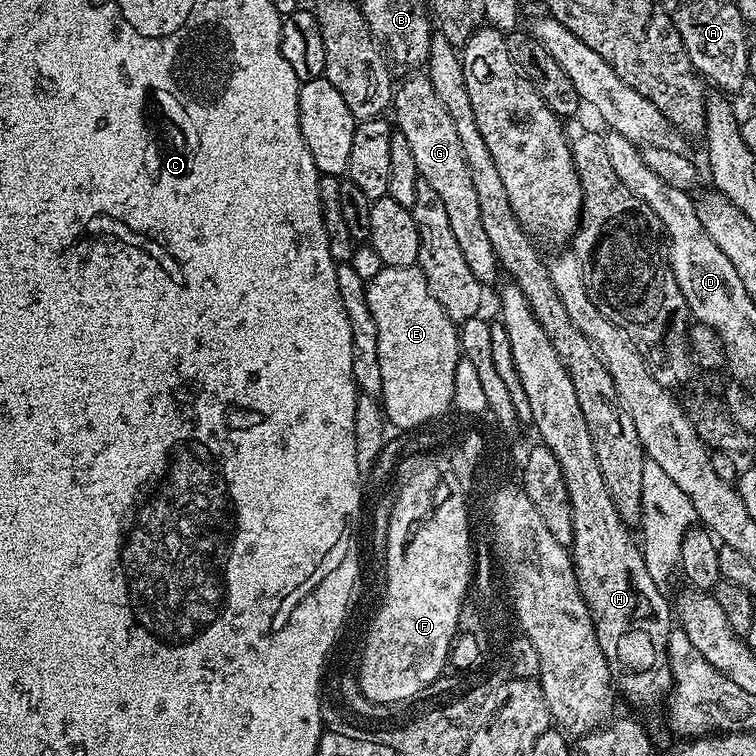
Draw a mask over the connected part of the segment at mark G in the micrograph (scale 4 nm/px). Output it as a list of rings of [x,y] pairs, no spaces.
[[[408,74],[404,81],[397,83],[394,88],[391,107],[396,110],[396,120],[394,119],[395,127],[406,138],[407,144],[410,146],[410,151],[414,153],[414,163],[418,166],[418,174],[421,180],[425,180],[427,184],[438,190],[438,198],[442,198],[442,206],[446,206],[446,218],[450,218],[450,230],[454,230],[454,239],[458,241],[458,247],[462,250],[462,258],[466,258],[466,266],[470,266],[470,274],[474,274],[474,278],[481,286],[489,286],[496,280],[496,275],[501,275],[501,267],[496,263],[496,255],[494,254],[494,246],[490,246],[490,238],[486,235],[486,230],[482,226],[482,214],[478,207],[478,194],[474,191],[474,178],[470,178],[470,168],[466,162],[466,154],[462,150],[462,142],[458,139],[458,132],[454,130],[454,120],[450,118],[450,114],[446,114],[446,106],[442,106],[438,94],[434,94],[434,86],[428,81],[427,75],[424,74]]]

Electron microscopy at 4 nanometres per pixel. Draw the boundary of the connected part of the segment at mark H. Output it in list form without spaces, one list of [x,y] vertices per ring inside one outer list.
[[[505,283],[500,292],[499,323],[504,325],[506,335],[510,338],[510,350],[514,350],[514,366],[518,366],[518,378],[522,378],[522,390],[526,390],[526,399],[530,402],[532,415],[531,427],[536,427],[539,439],[558,458],[558,466],[562,466],[562,474],[566,482],[566,490],[572,507],[572,543],[570,555],[576,568],[576,581],[580,593],[588,609],[592,611],[592,625],[598,638],[598,646],[602,646],[602,654],[612,672],[615,685],[626,695],[636,700],[656,700],[667,697],[672,691],[672,671],[668,661],[668,639],[674,631],[674,608],[664,597],[665,589],[650,578],[650,570],[646,570],[644,554],[639,543],[632,541],[629,525],[618,514],[614,502],[610,498],[610,490],[606,490],[606,482],[602,482],[602,470],[598,470],[598,458],[594,454],[594,442],[590,438],[590,430],[586,427],[586,418],[582,418],[582,406],[578,406],[578,394],[574,394],[574,382],[570,382],[570,374],[558,358],[558,350],[554,350],[554,342],[546,338],[546,330],[534,318],[534,310],[530,310],[530,302],[526,302],[526,294],[516,284]]]

